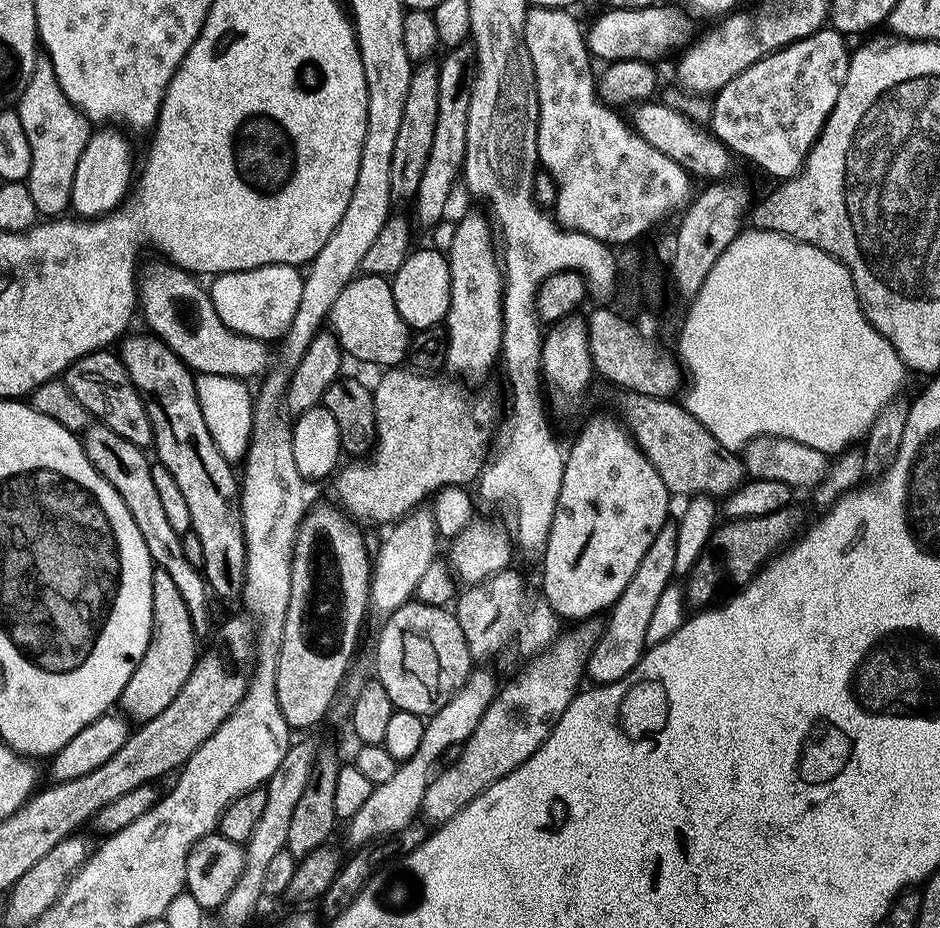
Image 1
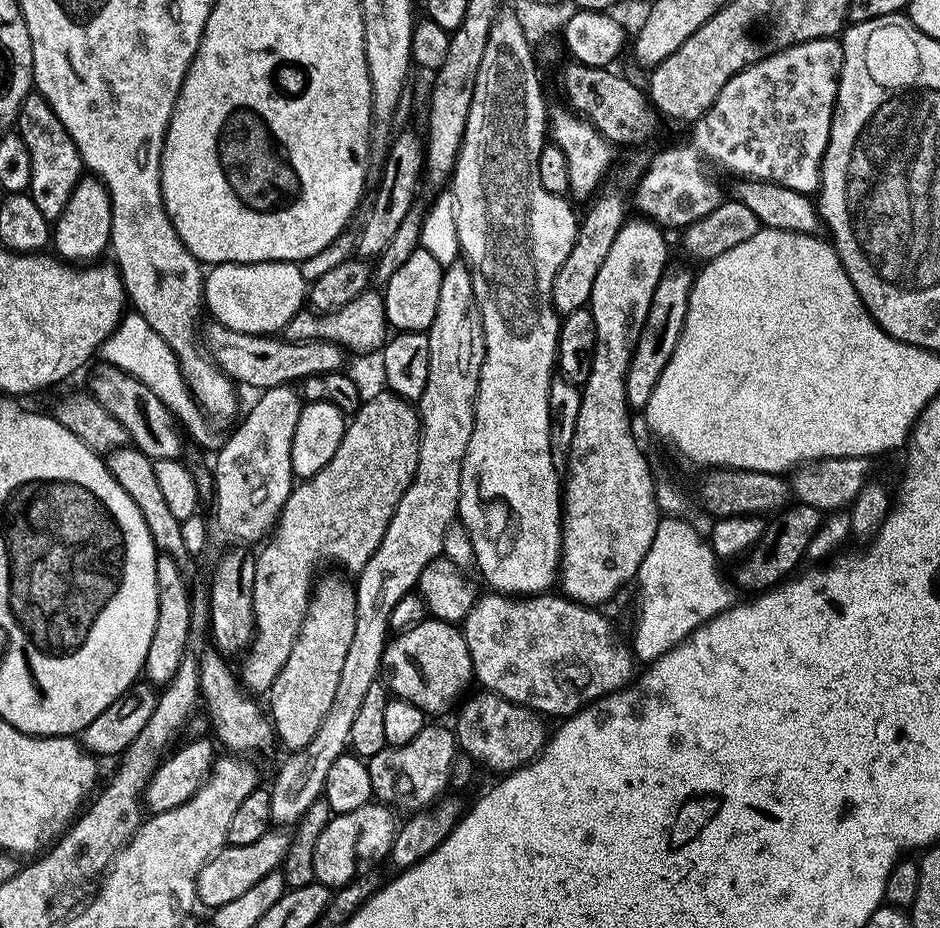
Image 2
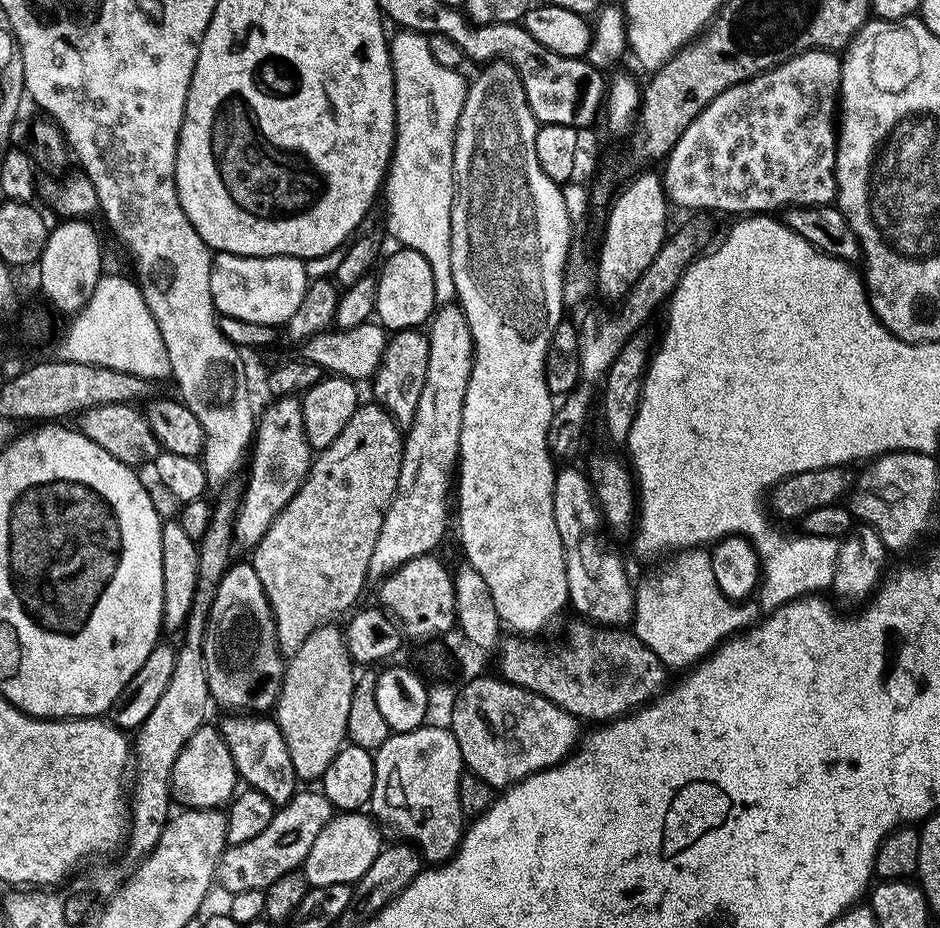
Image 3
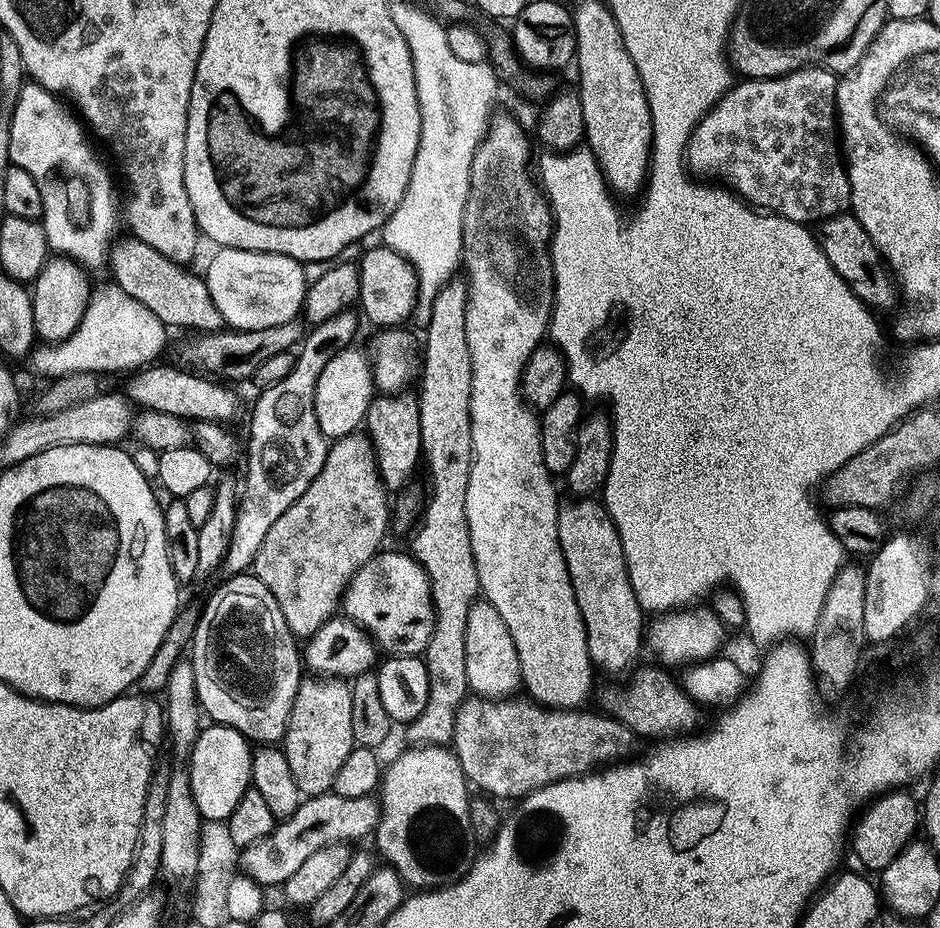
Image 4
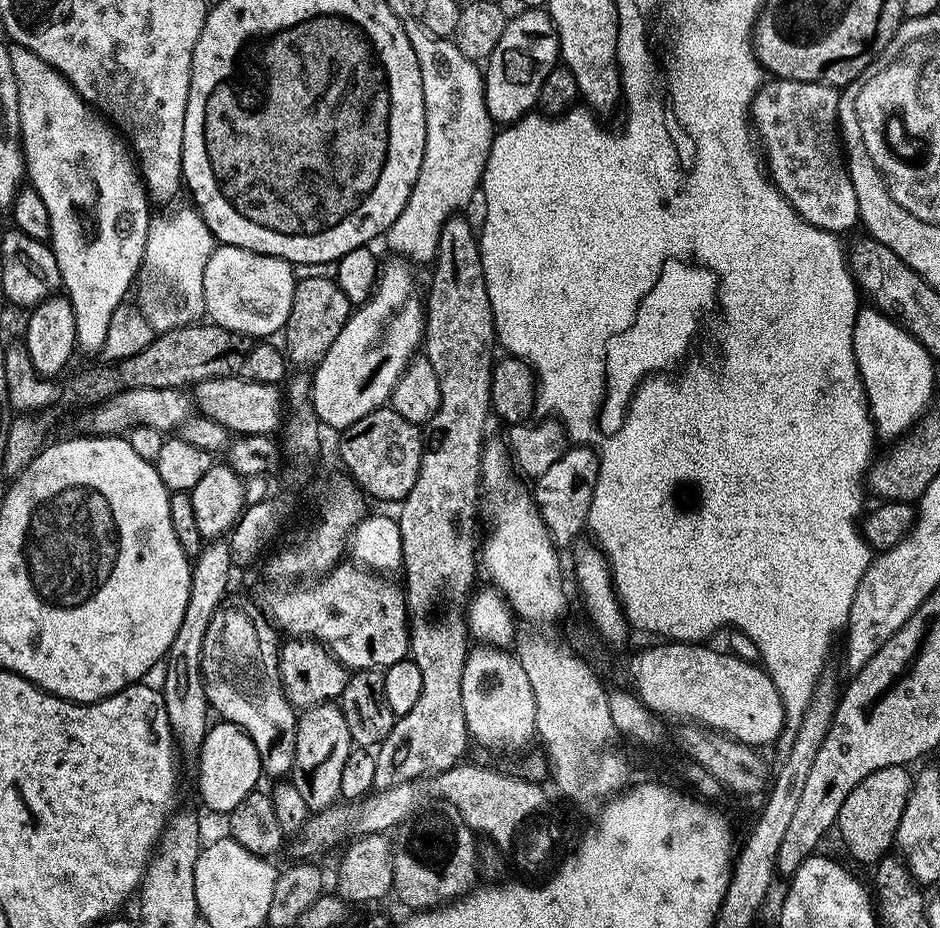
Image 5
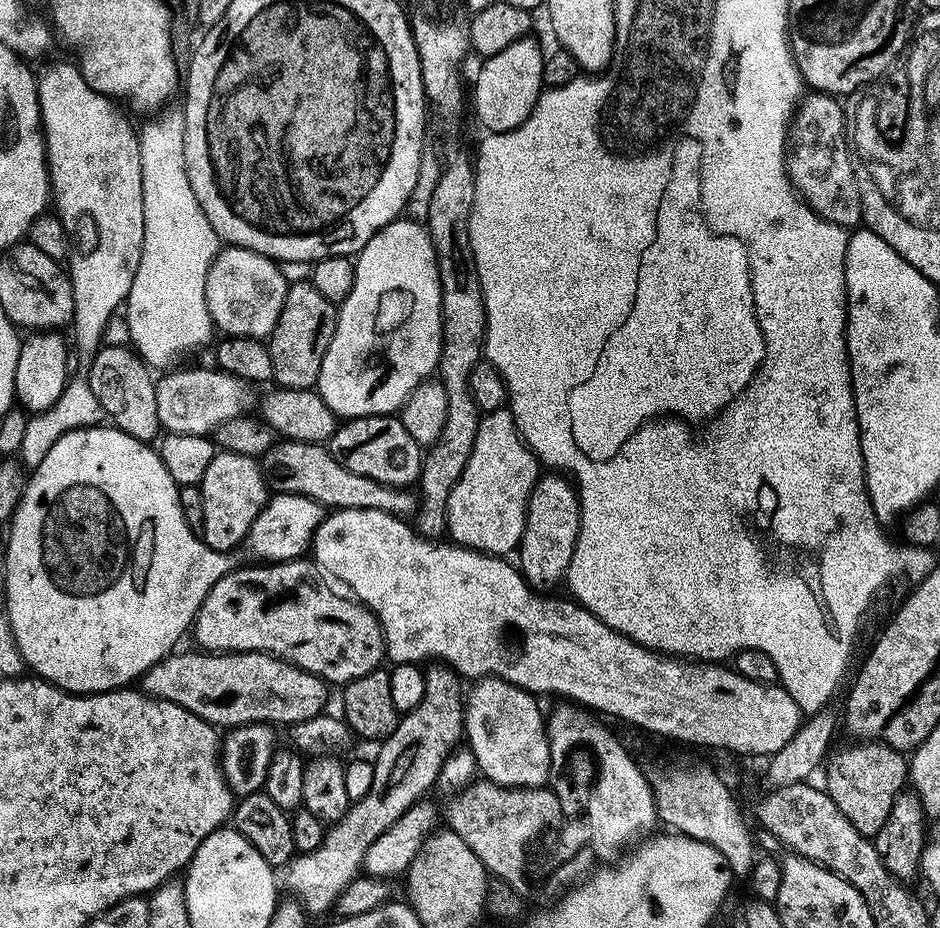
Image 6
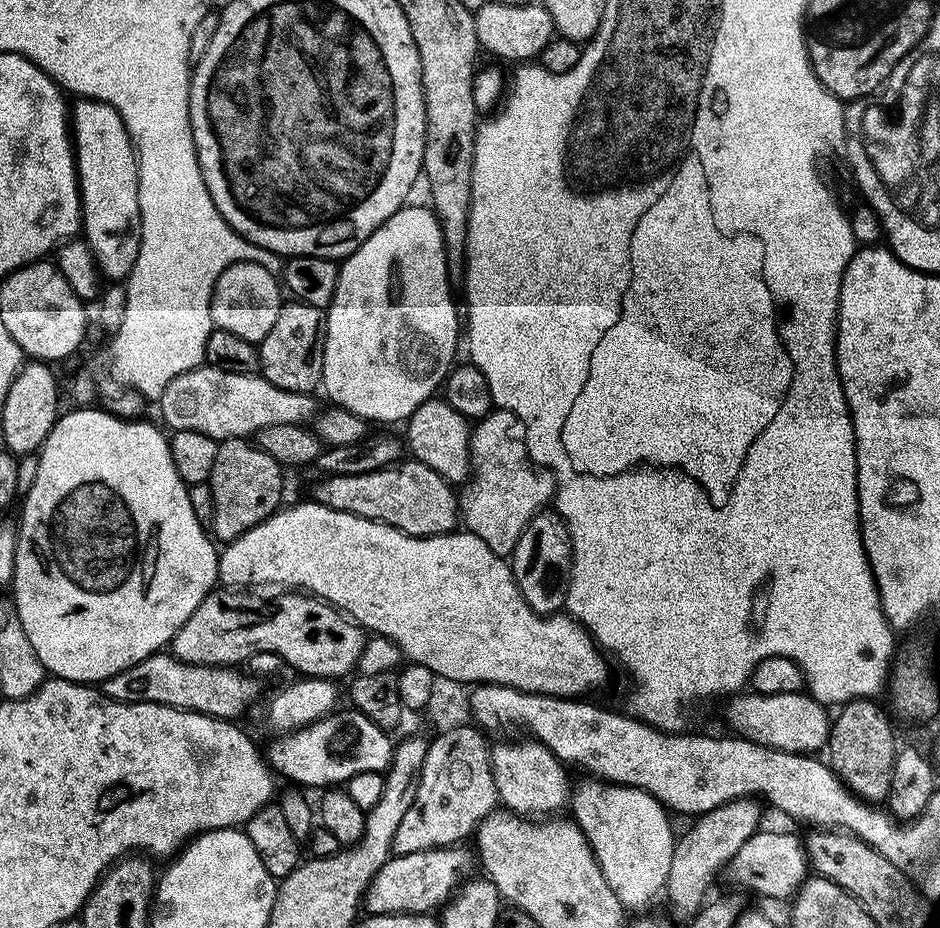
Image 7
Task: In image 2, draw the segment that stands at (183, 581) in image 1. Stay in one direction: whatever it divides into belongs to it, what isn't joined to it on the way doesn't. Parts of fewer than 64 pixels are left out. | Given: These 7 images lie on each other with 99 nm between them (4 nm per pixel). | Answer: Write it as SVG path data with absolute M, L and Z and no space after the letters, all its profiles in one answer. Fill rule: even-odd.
M125 446L107 453L106 463L118 484L126 490L126 494L130 494L130 498L138 506L138 510L142 510L142 518L146 518L146 526L150 530L150 538L156 544L157 553L174 558L174 562L178 562L178 566L184 571L185 576L195 577L197 561L184 545L181 520L174 518L174 513L166 506L154 474L152 459L139 452L135 446ZM208 646L200 657L200 694L204 706L208 706L208 716L212 719L215 739L225 744L227 751L241 754L246 758L256 758L259 752L268 752L272 743L277 743L276 729L265 709L255 704L253 697L241 686L237 673L228 666L229 661L215 647Z

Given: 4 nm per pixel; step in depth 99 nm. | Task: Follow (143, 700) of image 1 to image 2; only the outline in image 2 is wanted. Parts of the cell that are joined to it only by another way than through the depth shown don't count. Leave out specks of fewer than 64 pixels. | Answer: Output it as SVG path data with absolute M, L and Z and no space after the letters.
M163 554L156 558L156 585L158 586L158 618L154 622L154 638L150 638L150 650L146 650L143 675L153 685L163 686L174 678L185 652L190 648L190 618L192 617L193 593L188 593L189 577L174 562Z

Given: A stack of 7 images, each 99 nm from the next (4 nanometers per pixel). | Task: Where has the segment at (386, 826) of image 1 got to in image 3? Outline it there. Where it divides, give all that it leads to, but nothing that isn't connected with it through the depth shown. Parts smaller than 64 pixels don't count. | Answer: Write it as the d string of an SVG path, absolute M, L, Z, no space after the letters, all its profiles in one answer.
M347 812L333 815L332 820L322 828L310 852L304 859L302 873L309 887L355 884L372 866L381 850L381 829L364 812Z

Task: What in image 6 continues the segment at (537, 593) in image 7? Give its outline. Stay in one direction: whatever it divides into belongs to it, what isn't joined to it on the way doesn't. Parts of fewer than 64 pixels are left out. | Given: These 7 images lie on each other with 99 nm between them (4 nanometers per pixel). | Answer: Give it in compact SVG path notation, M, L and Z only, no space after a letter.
M560 474L541 475L528 499L528 513L518 549L518 567L533 589L552 590L559 580L561 583L565 579L579 529L580 495L571 479Z

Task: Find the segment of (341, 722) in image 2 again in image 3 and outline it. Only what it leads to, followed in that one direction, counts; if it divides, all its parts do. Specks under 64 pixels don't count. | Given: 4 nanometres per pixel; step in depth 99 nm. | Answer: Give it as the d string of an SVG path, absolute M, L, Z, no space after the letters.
M453 302L437 307L426 332L429 340L429 369L426 371L426 382L418 402L416 416L404 436L404 457L398 476L398 486L382 530L378 534L378 543L374 545L374 554L370 554L368 579L379 582L391 572L396 572L414 558L427 556L437 551L436 547L444 540L448 532L448 499L454 496L454 477L460 463L460 439L462 438L462 412L466 402L466 392L472 374L474 349L470 322L467 321L464 309Z

